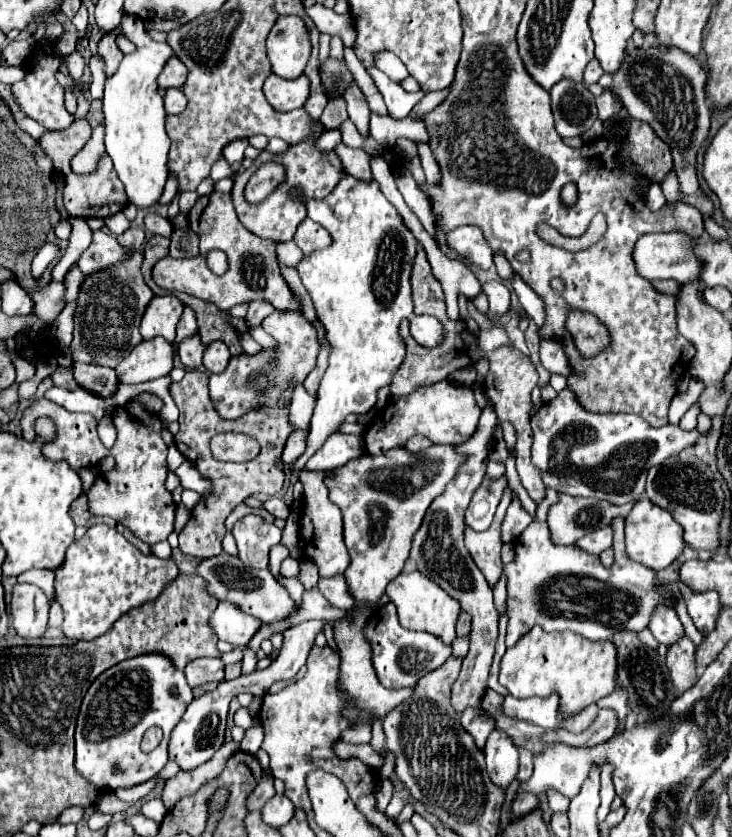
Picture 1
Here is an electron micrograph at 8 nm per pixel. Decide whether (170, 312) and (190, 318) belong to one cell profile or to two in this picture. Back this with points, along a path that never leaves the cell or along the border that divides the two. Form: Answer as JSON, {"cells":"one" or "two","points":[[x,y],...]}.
{"cells":"two","points":[[173,344],[176,340],[176,329],[184,310],[184,304]]}

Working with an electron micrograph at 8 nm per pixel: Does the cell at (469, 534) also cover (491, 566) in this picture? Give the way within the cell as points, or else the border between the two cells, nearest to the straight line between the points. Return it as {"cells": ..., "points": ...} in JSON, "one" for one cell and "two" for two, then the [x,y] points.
{"cells":"one","points":[[482,551]]}

